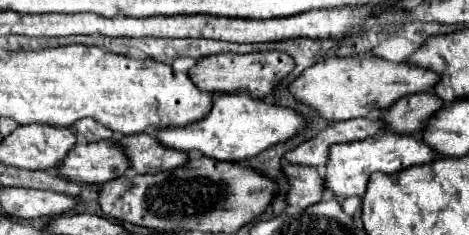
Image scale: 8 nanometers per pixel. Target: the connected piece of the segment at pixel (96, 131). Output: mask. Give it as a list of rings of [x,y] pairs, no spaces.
[[[84,118],[84,120],[76,122],[74,128],[76,128],[80,134],[84,134],[88,142],[100,142],[100,140],[104,140],[104,138],[112,138],[112,136],[114,136],[112,130],[100,126],[100,124],[98,124],[96,120],[92,120],[92,118]]]

